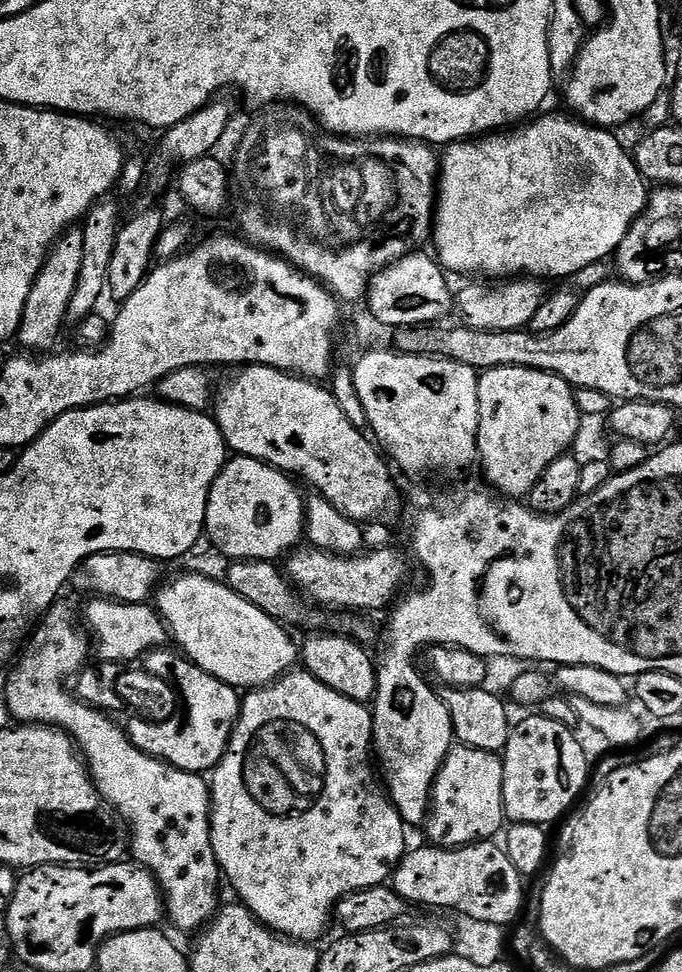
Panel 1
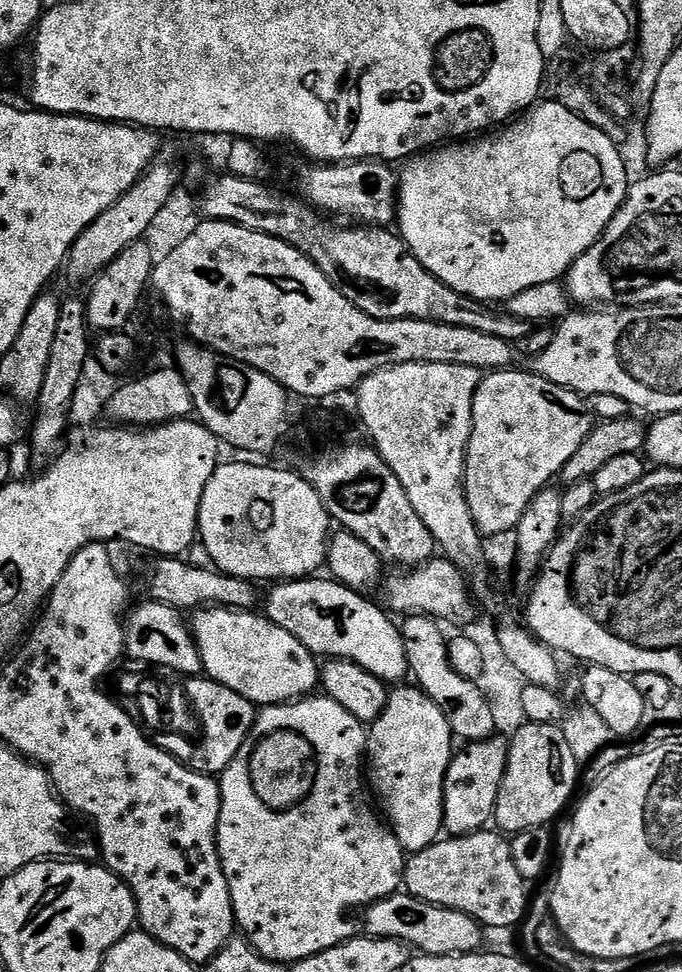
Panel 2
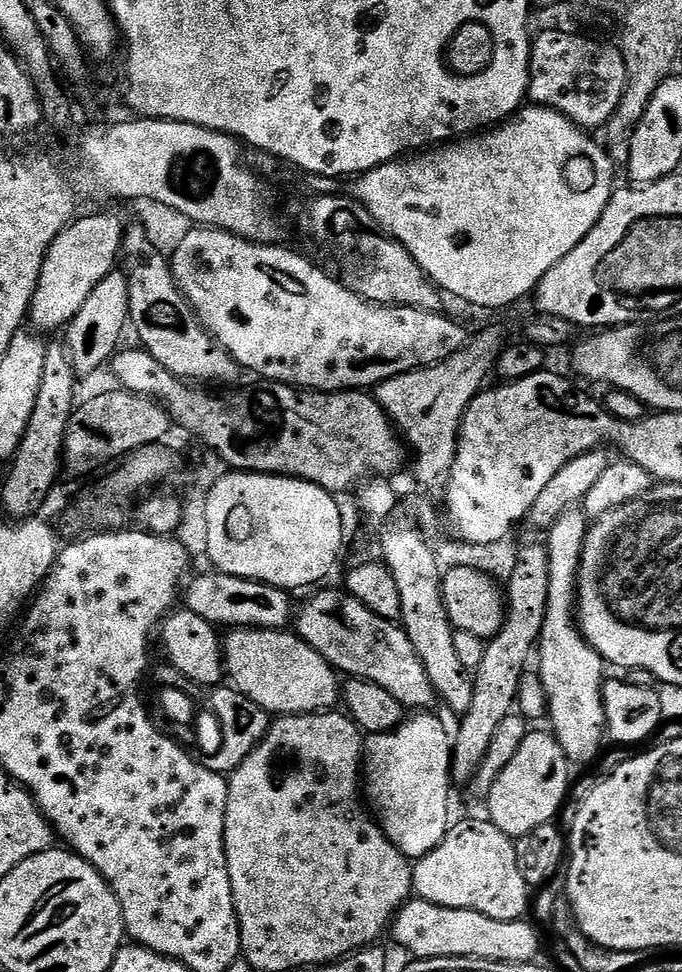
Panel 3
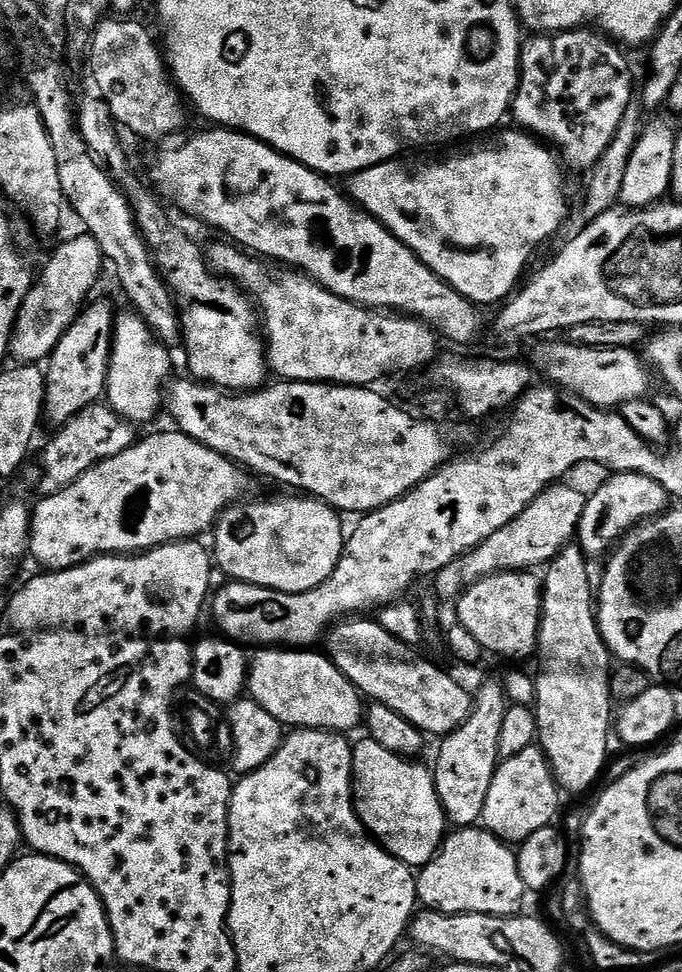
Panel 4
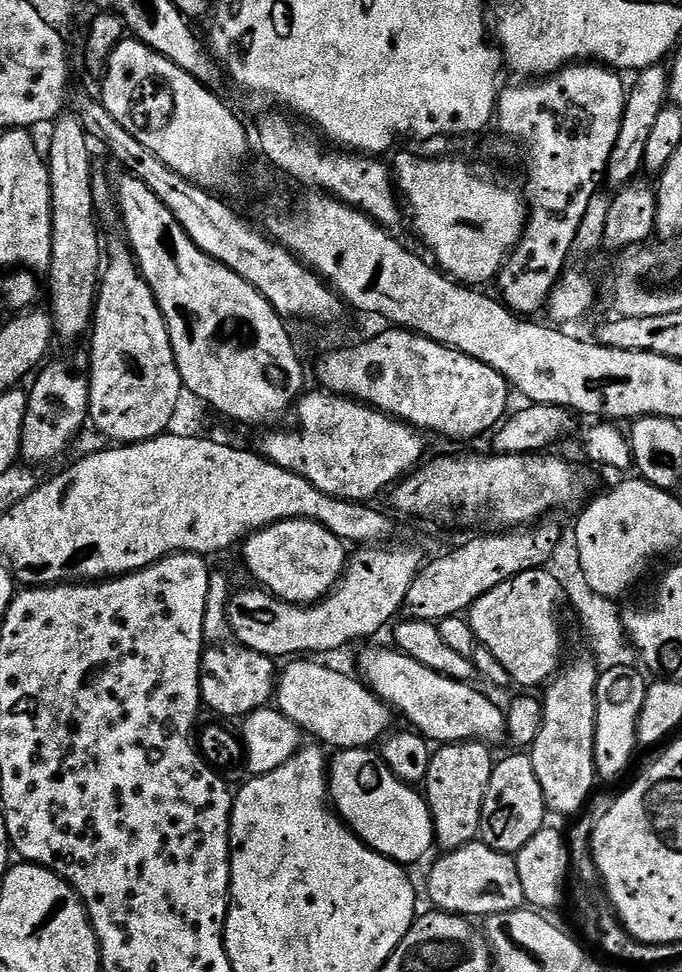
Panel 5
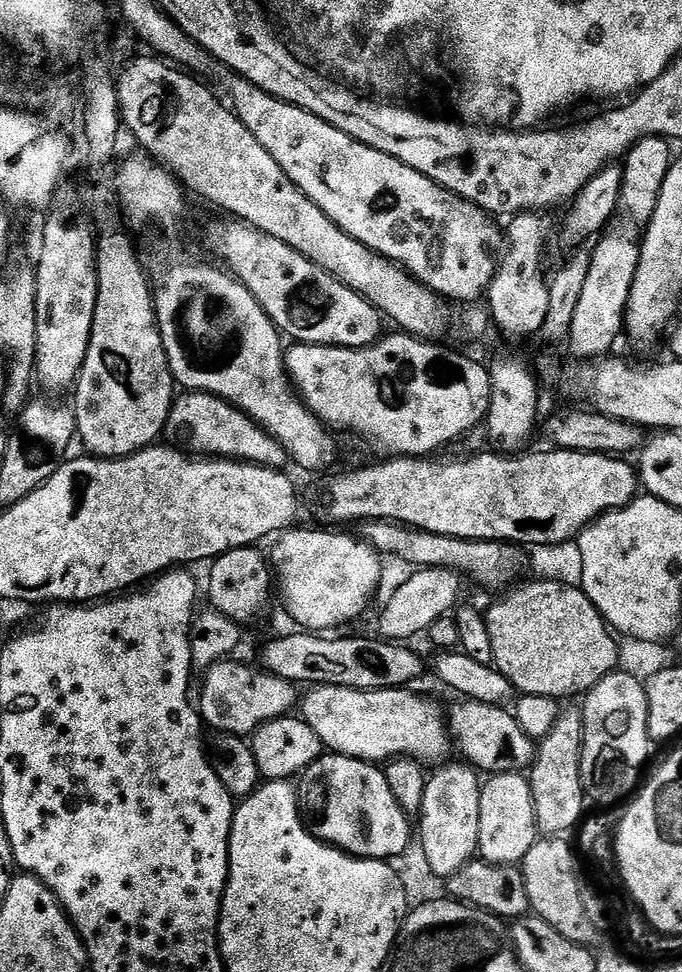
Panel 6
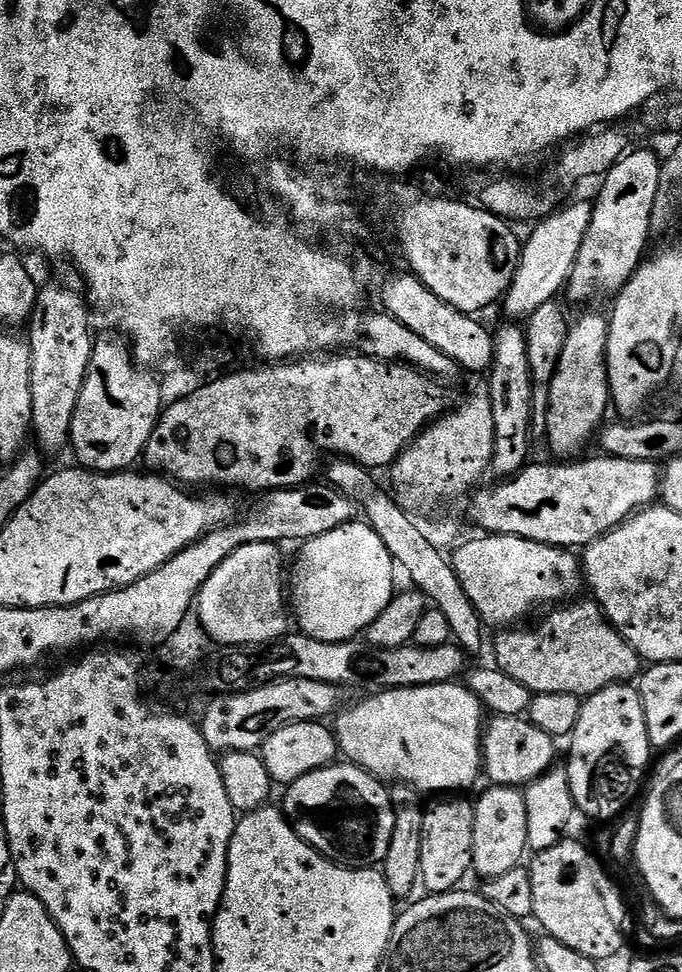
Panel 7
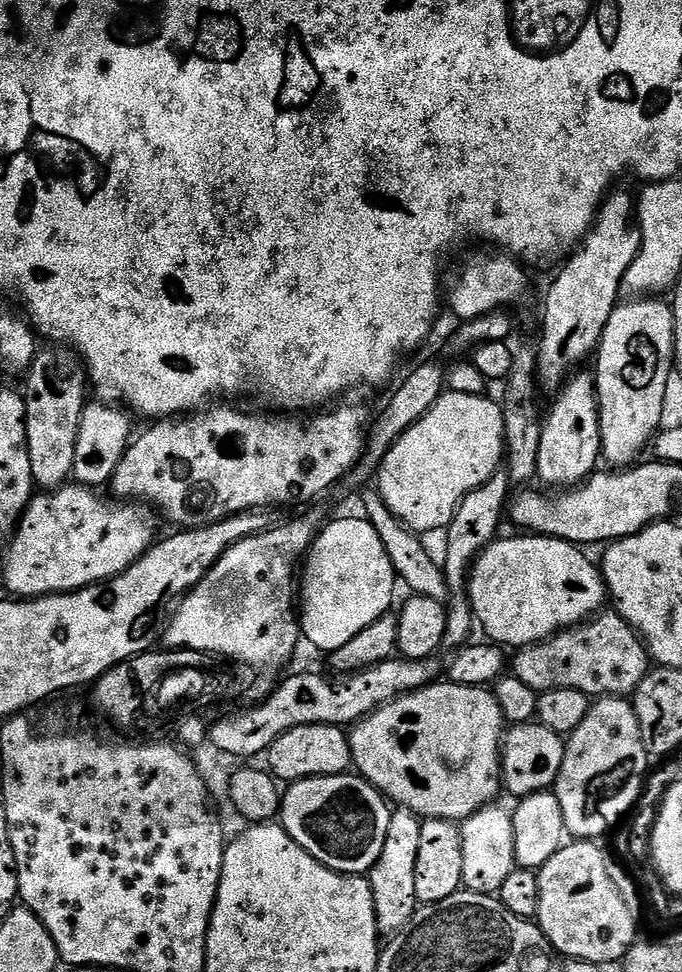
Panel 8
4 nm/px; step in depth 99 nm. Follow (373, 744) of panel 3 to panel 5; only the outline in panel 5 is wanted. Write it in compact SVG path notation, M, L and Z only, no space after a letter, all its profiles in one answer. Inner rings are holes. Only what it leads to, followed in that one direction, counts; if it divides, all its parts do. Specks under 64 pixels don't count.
M368 748L337 751L328 766L326 791L336 815L367 848L373 848L387 860L409 866L418 863L434 848L432 815L427 799L413 785L396 777L375 751Z

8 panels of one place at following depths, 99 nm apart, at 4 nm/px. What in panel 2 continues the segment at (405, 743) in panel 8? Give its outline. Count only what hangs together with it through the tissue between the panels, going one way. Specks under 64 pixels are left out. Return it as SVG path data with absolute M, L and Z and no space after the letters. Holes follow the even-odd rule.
M209 606L193 616L196 617L193 620L191 617L190 628L196 637L196 645L200 647L207 679L216 680L222 686L234 690L234 694L242 694L242 698L257 706L287 704L317 691L322 680L322 668L317 657L306 646L302 646L294 634L282 630L282 626L259 611Z

